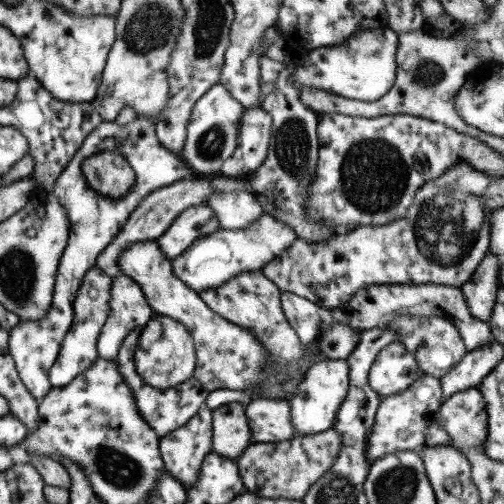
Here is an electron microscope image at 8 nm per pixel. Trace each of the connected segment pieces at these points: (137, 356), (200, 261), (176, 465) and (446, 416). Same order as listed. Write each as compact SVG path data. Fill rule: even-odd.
M154 313L148 320L134 348L134 366L144 382L158 389L167 389L193 376L196 352L188 329L174 318Z
M262 213L245 230L223 230L199 238L192 243L177 259L171 261L172 272L184 284L200 294L202 291L216 288L236 276L238 273L262 269L270 260L278 260L290 244L299 236L286 223L274 216Z
M207 406L198 410L196 416L192 416L187 424L176 428L169 435L162 436L159 441L159 450L165 471L174 475L186 490L193 488L198 479L198 474L205 457L212 452L212 417L210 408Z
M478 387L452 394L440 405L436 414L438 423L451 436L450 446L462 450L464 447L482 446L488 433L487 412L482 391Z

